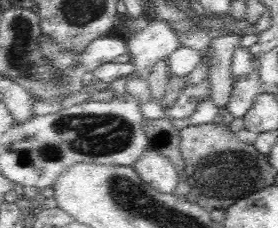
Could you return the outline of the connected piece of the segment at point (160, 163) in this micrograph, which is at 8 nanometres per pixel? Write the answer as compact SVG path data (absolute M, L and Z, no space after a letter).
M146 147L142 156L132 164L132 169L140 179L160 192L170 194L181 187L178 184L178 173L170 159L153 148Z

